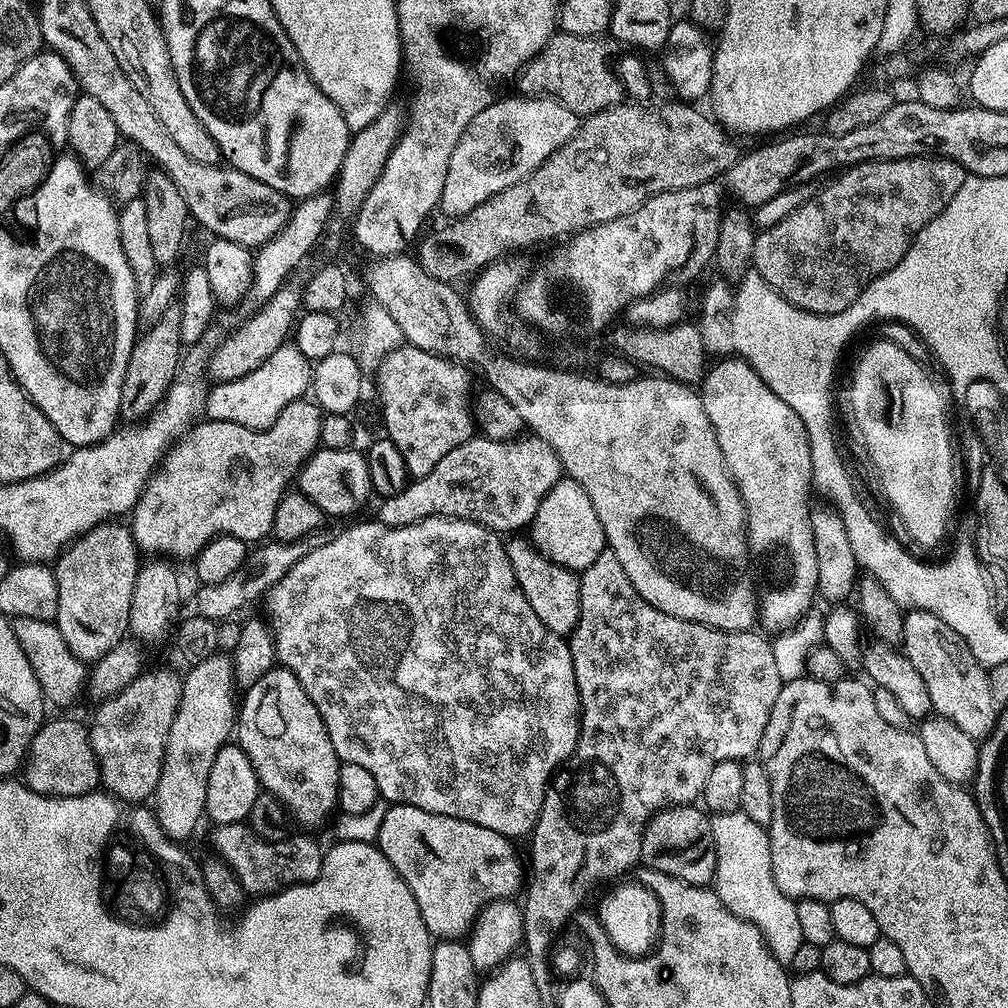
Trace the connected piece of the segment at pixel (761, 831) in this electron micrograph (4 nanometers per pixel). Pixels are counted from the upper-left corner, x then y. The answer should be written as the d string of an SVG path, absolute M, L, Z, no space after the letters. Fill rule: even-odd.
M743 811L725 812L712 820L716 847L714 890L730 914L750 922L760 931L764 945L779 964L791 965L798 946L805 942L798 923L796 901L791 900L774 882L770 866L770 842L765 825L754 822Z

